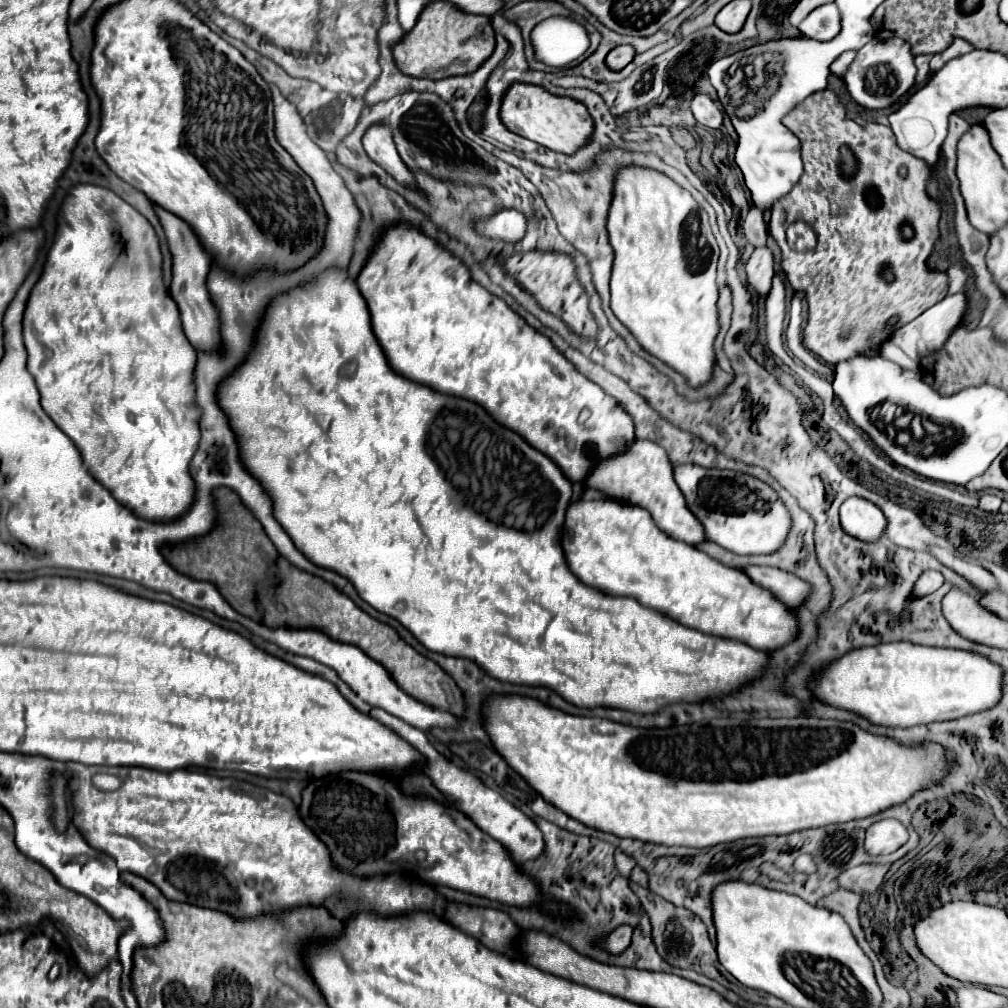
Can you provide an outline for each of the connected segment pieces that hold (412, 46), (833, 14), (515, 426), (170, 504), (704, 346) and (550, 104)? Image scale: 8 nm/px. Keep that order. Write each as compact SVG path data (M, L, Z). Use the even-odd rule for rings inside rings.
M431 3L421 13L417 25L405 33L403 41L393 47L397 67L411 77L445 79L475 73L493 53L495 33L487 15L467 15L449 3Z
M829 3L829 5L821 5L819 9L815 9L813 13L809 13L801 25L799 31L815 41L829 41L839 33L839 13L837 13L837 5Z
M393 225L387 229L387 233L383 233L381 243L377 245L375 253L369 257L365 269L361 271L359 279L357 279L357 287L361 291L361 295L367 301L369 313L371 313L371 327L373 333L379 341L379 345L385 351L385 357L389 361L389 365L403 375L409 381L417 381L419 385L427 385L429 389L437 391L437 393L445 393L445 395L455 395L461 399L469 399L477 405L481 405L483 409L487 409L487 413L501 425L507 425L507 429L513 429L515 433L519 433L533 449L537 447L541 453L545 453L547 457L551 457L561 471L565 473L565 477L573 483L585 483L585 479L589 479L589 475L593 473L595 465L599 465L603 459L609 459L613 455L623 453L631 441L635 441L635 425L633 425L633 417L629 417L625 413L625 409L617 403L615 397L609 397L597 383L589 381L585 375L581 375L579 369L575 369L575 365L559 351L555 349L555 345L541 335L539 331L535 331L531 325L527 325L527 321L523 317L519 317L503 299L491 295L487 289L483 289L479 283L471 281L467 267L453 257L449 251L445 251L443 247L439 247L433 239L425 237L421 231L411 229L409 225Z
M75 185L67 195L59 213L55 243L45 261L45 271L27 301L23 337L29 353L27 371L37 381L41 405L45 413L55 421L55 425L61 427L67 433L67 437L75 443L89 473L137 517L145 517L147 521L171 521L173 517L181 517L181 513L185 513L193 501L193 477L189 473L189 465L201 441L201 409L195 401L197 353L183 333L177 303L173 301L163 283L163 255L153 227L149 225L149 221L145 221L145 217L141 217L141 213L137 213L131 205L121 201L121 197L117 197L113 191L101 189L97 185Z
M641 167L621 169L615 177L613 203L609 209L609 241L615 251L611 273L611 309L617 319L633 333L639 345L661 359L687 379L691 387L703 387L711 381L717 365L715 339L719 335L717 309L717 259L719 245L711 233L707 213L699 207L689 191L679 187L669 177Z
M511 85L503 97L501 121L509 131L565 155L577 153L577 149L581 149L581 145L593 137L593 119L583 103L569 97L555 97L537 85Z

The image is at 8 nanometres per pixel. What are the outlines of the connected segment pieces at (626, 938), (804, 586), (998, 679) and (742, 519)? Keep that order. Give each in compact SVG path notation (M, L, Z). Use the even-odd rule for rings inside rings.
M619 925L613 933L609 933L609 937L605 937L605 949L609 949L609 953L621 953L621 949L629 947L631 937L633 929L629 929L629 925Z
M745 567L743 569L757 585L763 585L769 589L779 601L783 601L789 607L801 607L809 593L811 587L807 581L801 581L799 577L793 577L793 573L777 569L777 567Z
M885 643L843 655L819 675L813 689L825 703L855 711L875 725L913 727L991 709L1003 697L1003 675L1001 665L973 651Z
M699 465L675 467L675 481L691 513L703 523L707 541L739 555L771 555L791 533L791 515L773 487L765 481L731 469L705 469Z

